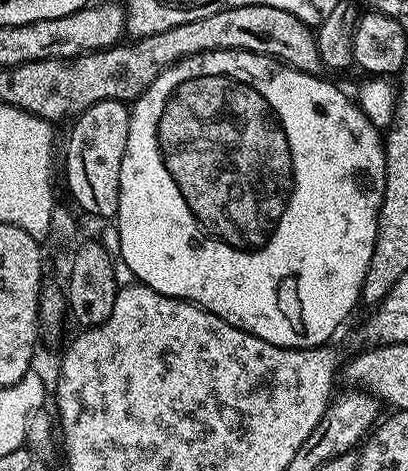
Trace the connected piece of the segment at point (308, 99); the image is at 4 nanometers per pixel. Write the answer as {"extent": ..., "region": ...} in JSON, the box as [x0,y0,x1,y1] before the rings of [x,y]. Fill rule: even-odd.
{"extent":[114,49,386,349],"region":[[[215,49],[198,55],[183,57],[181,61],[175,61],[169,69],[164,69],[142,91],[142,95],[130,105],[130,131],[126,135],[126,151],[122,155],[122,171],[120,172],[120,198],[118,199],[118,211],[114,223],[118,227],[118,239],[122,239],[122,247],[119,257],[124,260],[126,267],[130,267],[133,278],[139,284],[158,291],[158,295],[166,295],[174,299],[189,301],[200,305],[206,311],[226,319],[234,327],[246,331],[250,335],[258,335],[258,339],[266,339],[266,343],[274,343],[278,347],[287,349],[314,349],[324,347],[328,341],[340,329],[340,324],[352,313],[352,308],[361,304],[360,292],[366,279],[366,267],[370,267],[370,255],[374,255],[374,243],[376,242],[376,224],[378,223],[378,211],[382,207],[382,195],[384,194],[384,180],[386,179],[386,163],[384,162],[384,142],[382,133],[377,126],[370,123],[368,114],[363,113],[351,96],[348,97],[336,85],[323,81],[323,76],[315,73],[304,73],[293,65],[286,65],[283,61],[269,57],[267,53],[251,53],[241,49]]]}

